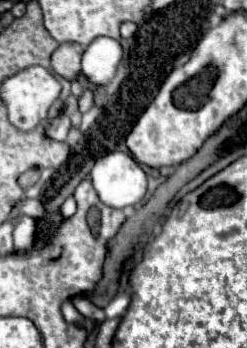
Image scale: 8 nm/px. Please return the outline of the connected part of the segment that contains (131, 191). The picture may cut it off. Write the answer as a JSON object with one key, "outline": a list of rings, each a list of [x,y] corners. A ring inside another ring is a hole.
{"outline":[[[121,151],[97,159],[91,179],[99,199],[113,209],[137,205],[147,191],[147,175],[131,155]]]}

